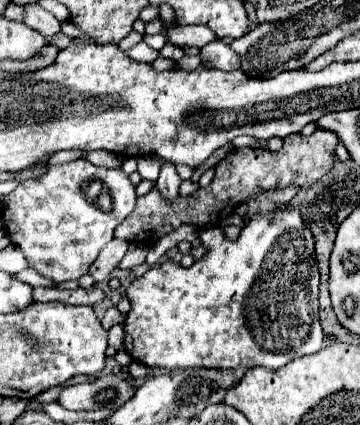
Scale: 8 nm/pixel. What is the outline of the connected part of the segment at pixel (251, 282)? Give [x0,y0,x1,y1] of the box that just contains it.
[125,204,323,372]

